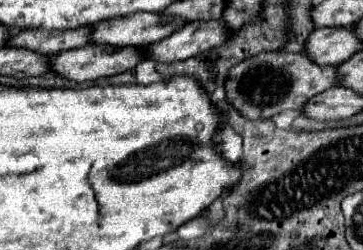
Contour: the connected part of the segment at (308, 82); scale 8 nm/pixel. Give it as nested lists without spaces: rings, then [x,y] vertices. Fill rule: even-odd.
[[[263,52],[229,70],[225,80],[225,98],[241,116],[249,120],[269,120],[285,110],[301,110],[309,98],[333,86],[337,86],[337,70],[333,66],[317,66],[301,52]]]

